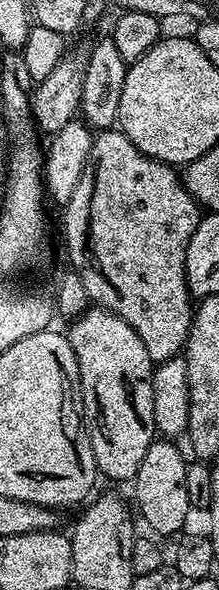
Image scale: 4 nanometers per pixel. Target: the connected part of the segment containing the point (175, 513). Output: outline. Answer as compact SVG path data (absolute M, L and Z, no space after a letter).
M156 440L144 455L144 461L140 463L140 472L136 472L132 479L134 494L138 497L138 510L142 513L143 520L155 530L155 535L177 535L183 529L181 526L185 524L186 517L192 514L188 488L184 488L188 458L174 446L177 445L173 441Z

